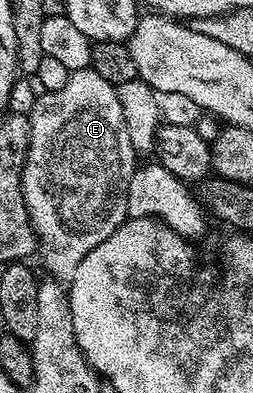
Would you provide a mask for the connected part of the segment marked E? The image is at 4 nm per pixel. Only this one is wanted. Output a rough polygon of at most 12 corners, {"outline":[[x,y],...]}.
{"outline":[[71,72],[30,110],[20,173],[45,272],[129,218],[115,86]]}

